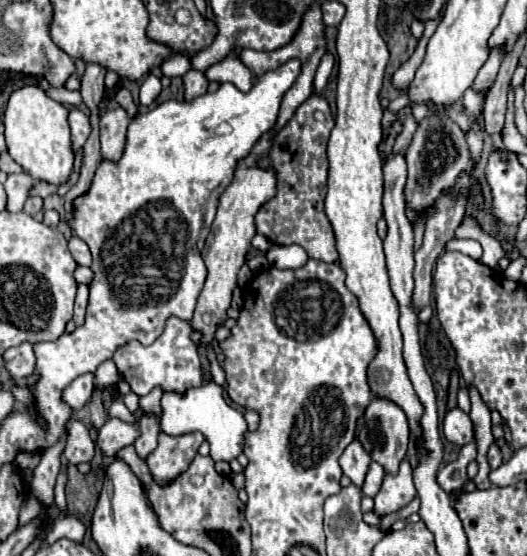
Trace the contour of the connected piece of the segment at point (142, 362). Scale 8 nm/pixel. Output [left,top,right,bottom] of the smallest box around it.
[113,317,203,397]

